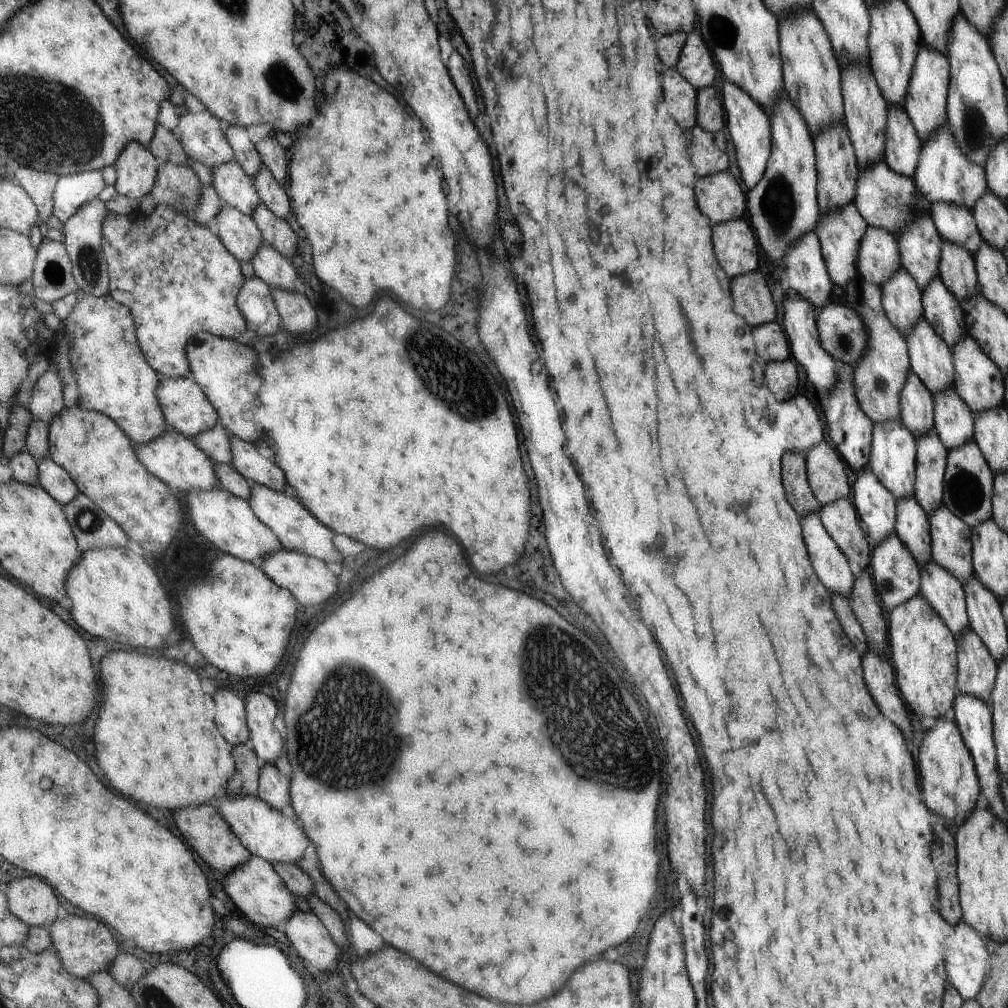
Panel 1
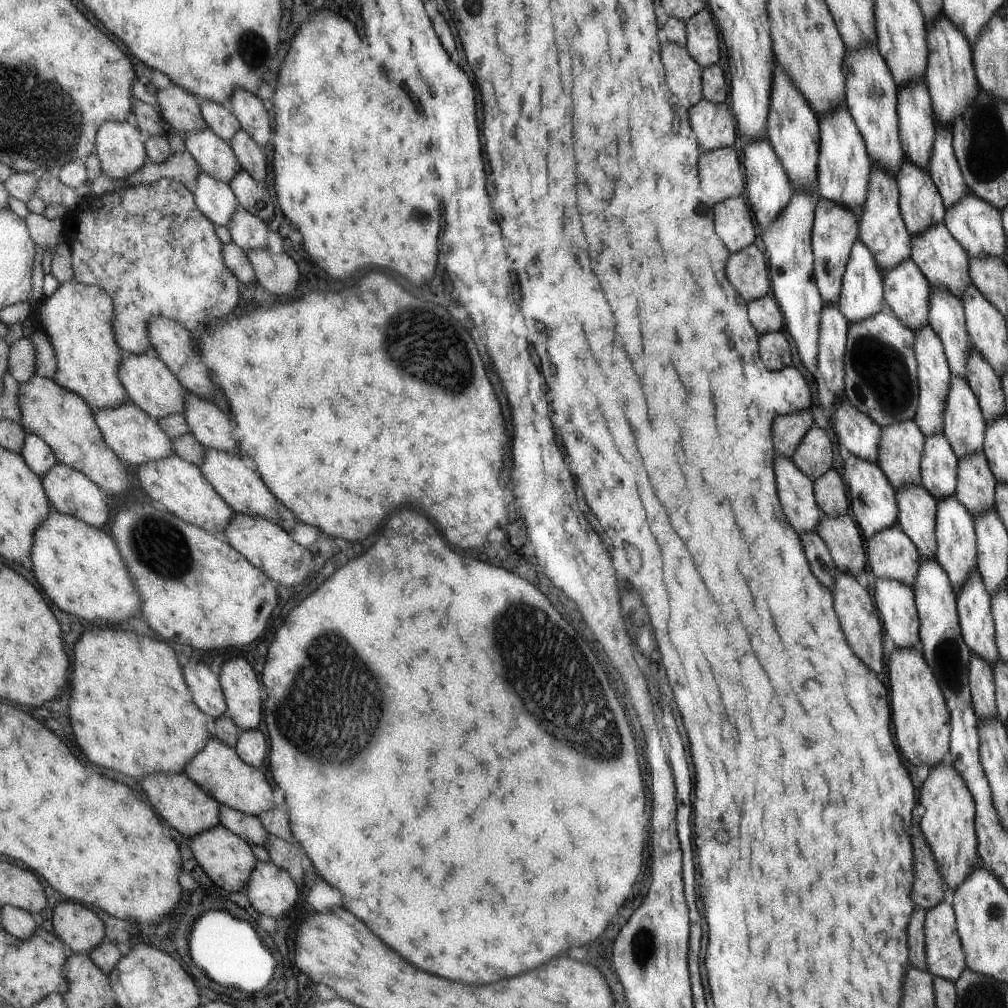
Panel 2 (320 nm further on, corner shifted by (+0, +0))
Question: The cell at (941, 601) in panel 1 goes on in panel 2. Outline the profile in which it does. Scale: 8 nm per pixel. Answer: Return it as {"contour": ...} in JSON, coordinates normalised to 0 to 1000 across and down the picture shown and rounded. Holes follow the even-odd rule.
{"contour":[[[962,648],[961,657],[962,694],[969,714],[987,711],[990,707],[986,692],[986,672],[977,654]]]}

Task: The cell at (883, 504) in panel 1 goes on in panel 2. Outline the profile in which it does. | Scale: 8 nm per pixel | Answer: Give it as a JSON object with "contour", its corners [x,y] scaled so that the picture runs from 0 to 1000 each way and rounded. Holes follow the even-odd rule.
{"contour":[[[889,519],[857,537],[861,566],[870,574],[886,574],[907,583],[913,550]]]}

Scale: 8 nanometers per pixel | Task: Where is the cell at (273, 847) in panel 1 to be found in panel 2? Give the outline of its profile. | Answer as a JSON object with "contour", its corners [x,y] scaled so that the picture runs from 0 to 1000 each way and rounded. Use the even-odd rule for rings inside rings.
{"contour":[[[208,730],[207,735],[192,751],[185,756],[181,764],[190,775],[196,777],[216,796],[217,799],[225,799],[227,802],[254,810],[255,807],[271,804],[269,798],[269,782],[263,776],[257,763],[249,762],[236,751],[235,745],[218,735],[213,730]]]}

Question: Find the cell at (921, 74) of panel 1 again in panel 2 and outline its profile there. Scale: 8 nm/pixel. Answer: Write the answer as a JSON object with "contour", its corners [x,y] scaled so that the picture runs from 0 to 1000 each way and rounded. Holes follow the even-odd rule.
{"contour":[[[928,119],[926,152],[923,153],[920,169],[927,184],[931,186],[932,192],[935,193],[935,200],[938,206],[945,204],[955,193],[959,192],[960,185],[954,176],[953,166],[950,164],[949,155],[945,148],[945,131],[941,126],[932,126]]]}

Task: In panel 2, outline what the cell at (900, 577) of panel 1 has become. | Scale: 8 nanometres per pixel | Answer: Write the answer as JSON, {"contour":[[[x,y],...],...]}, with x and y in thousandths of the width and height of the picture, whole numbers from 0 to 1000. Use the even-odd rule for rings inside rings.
{"contour":[[[870,574],[865,587],[878,632],[891,644],[912,643],[911,608],[905,583],[886,574]]]}

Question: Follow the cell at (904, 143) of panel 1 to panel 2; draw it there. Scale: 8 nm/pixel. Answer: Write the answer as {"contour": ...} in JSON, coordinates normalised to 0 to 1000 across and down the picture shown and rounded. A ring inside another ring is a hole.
{"contour":[[[896,159],[889,173],[891,205],[902,233],[913,233],[920,225],[934,221],[938,204],[922,170]]]}

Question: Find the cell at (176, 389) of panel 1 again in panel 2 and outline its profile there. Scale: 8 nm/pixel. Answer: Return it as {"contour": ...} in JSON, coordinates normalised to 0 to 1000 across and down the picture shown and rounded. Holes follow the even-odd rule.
{"contour":[[[144,349],[124,353],[118,364],[118,373],[125,383],[128,397],[153,416],[157,417],[172,410],[180,410],[184,406],[184,385],[168,367],[165,360],[154,350]]]}

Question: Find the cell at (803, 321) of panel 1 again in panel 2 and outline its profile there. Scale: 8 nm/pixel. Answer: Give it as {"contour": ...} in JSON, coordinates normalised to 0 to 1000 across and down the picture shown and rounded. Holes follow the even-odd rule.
{"contour":[[[836,392],[828,394],[826,415],[830,437],[844,450],[863,459],[871,456],[871,438],[874,424],[862,413],[856,411]]]}

